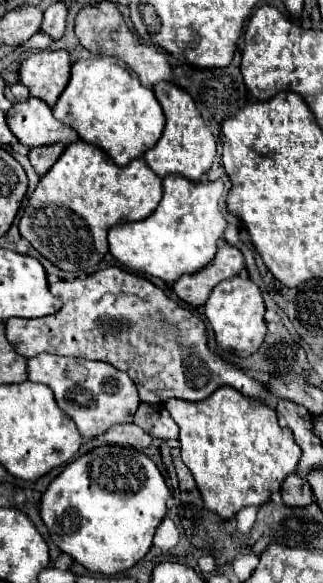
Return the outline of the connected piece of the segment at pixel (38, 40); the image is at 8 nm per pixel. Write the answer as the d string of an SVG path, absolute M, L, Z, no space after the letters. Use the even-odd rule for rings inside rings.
M40 31L40 33L36 33L32 39L28 39L28 41L24 43L24 47L26 47L26 49L46 49L46 47L50 47L52 43L54 43L54 39L52 39L48 33Z

